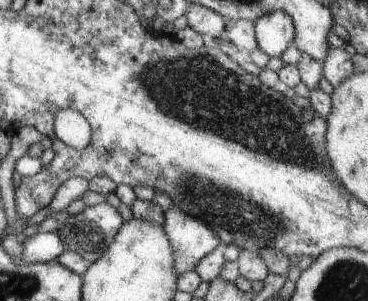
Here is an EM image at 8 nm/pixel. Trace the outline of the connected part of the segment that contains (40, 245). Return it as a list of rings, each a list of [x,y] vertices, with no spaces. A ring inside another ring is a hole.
[[[36,233],[26,237],[22,243],[21,261],[47,263],[56,261],[65,251],[64,243],[57,233]]]

